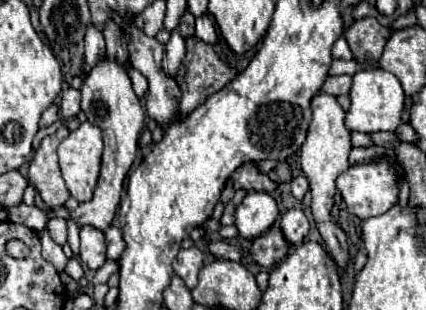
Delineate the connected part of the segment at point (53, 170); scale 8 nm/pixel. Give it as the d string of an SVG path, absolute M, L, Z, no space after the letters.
M60 126L52 136L46 136L42 140L40 148L36 150L36 154L30 162L30 170L28 170L30 182L36 186L44 204L50 210L62 208L64 202L70 198L70 192L60 176L58 156L56 156L56 148L66 136L68 136L66 126Z

